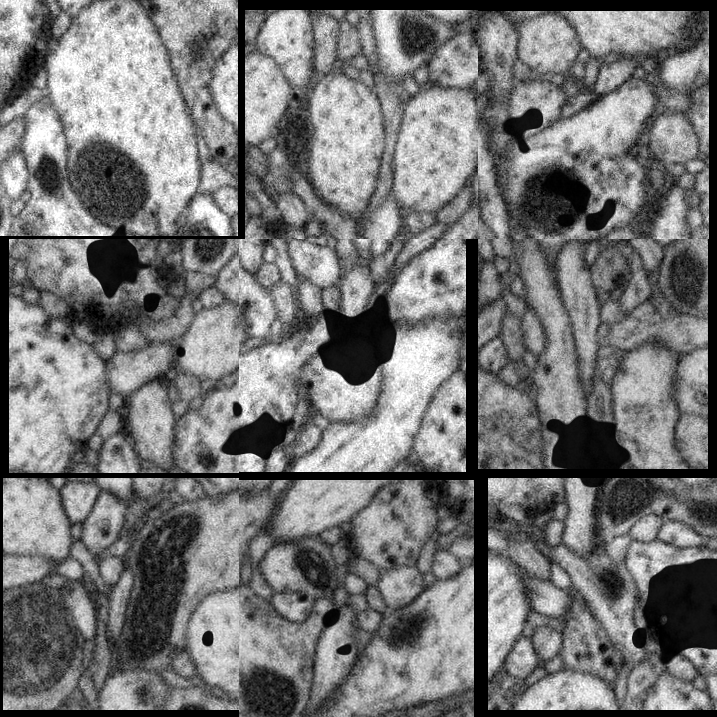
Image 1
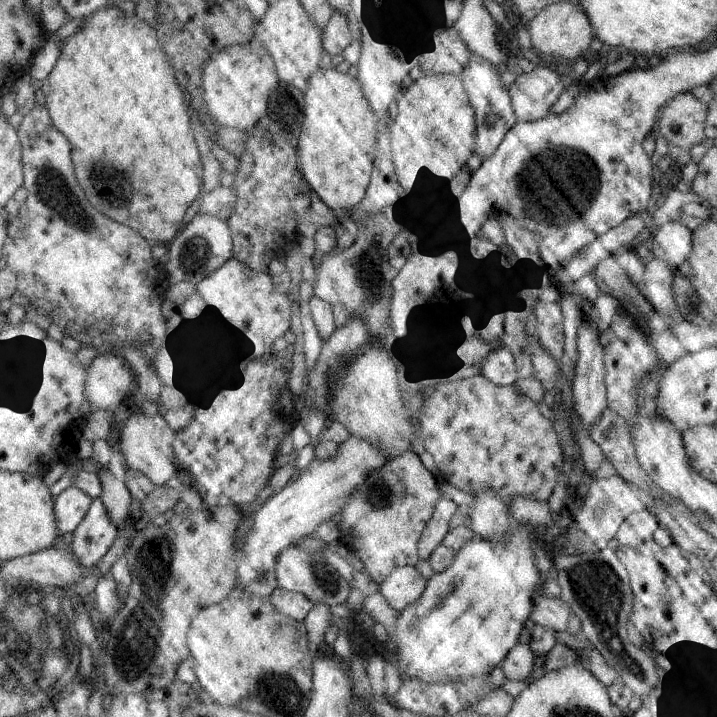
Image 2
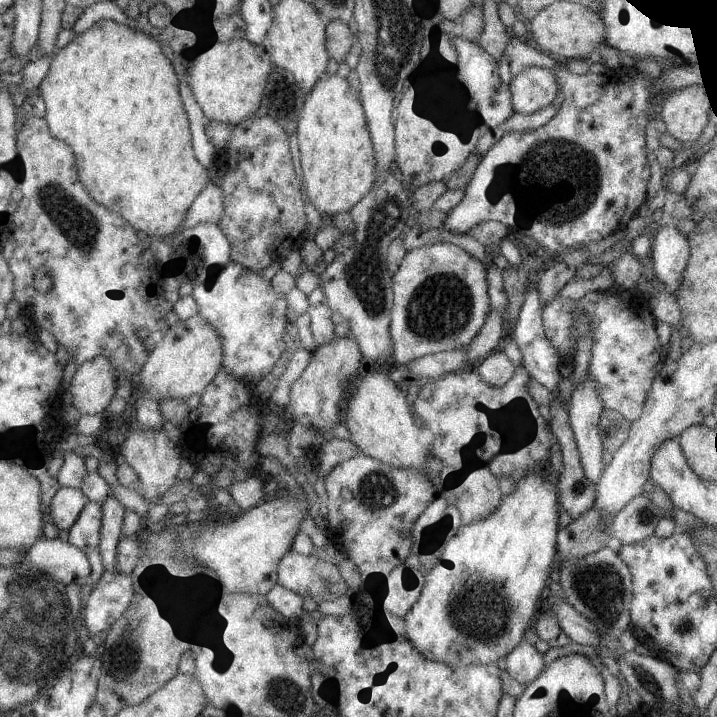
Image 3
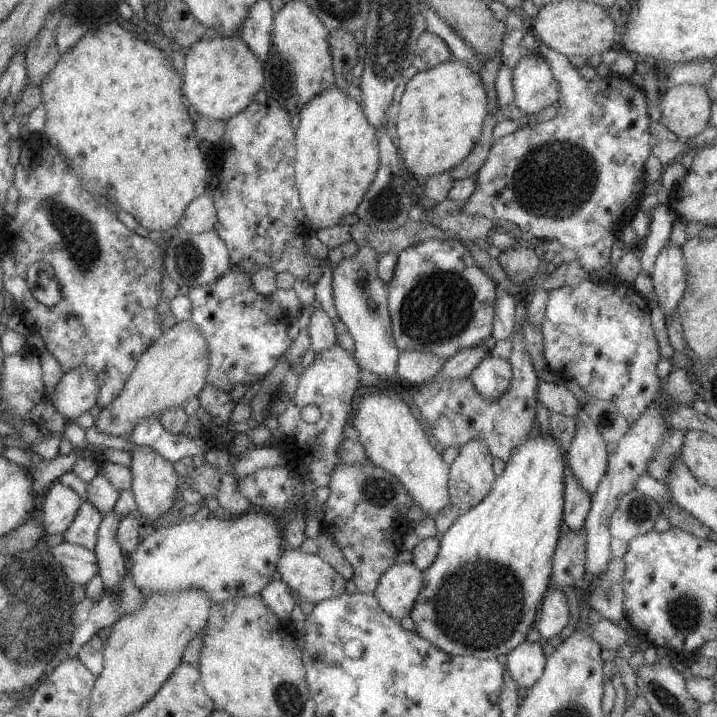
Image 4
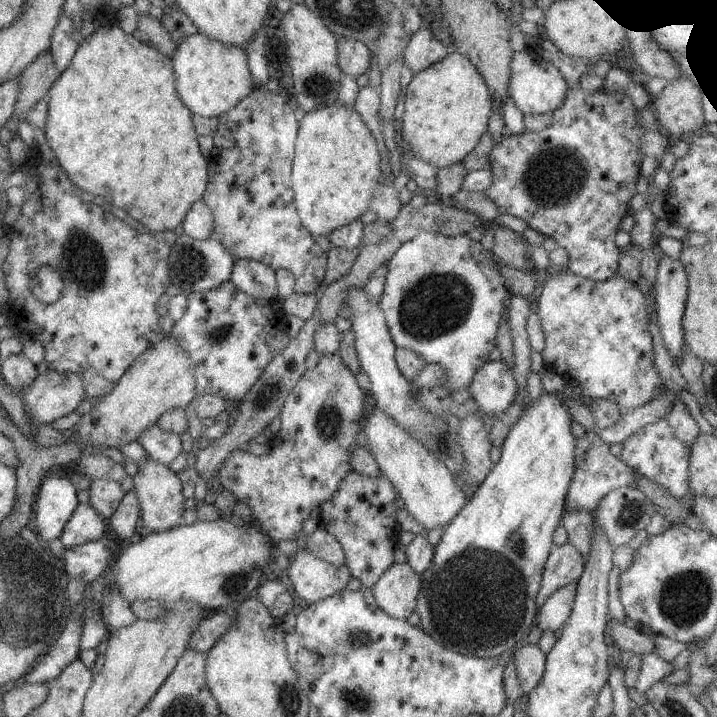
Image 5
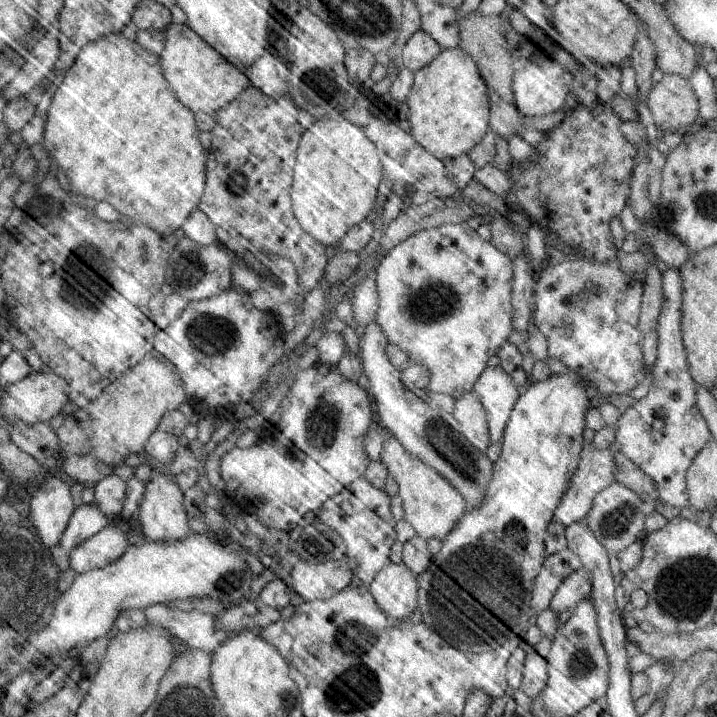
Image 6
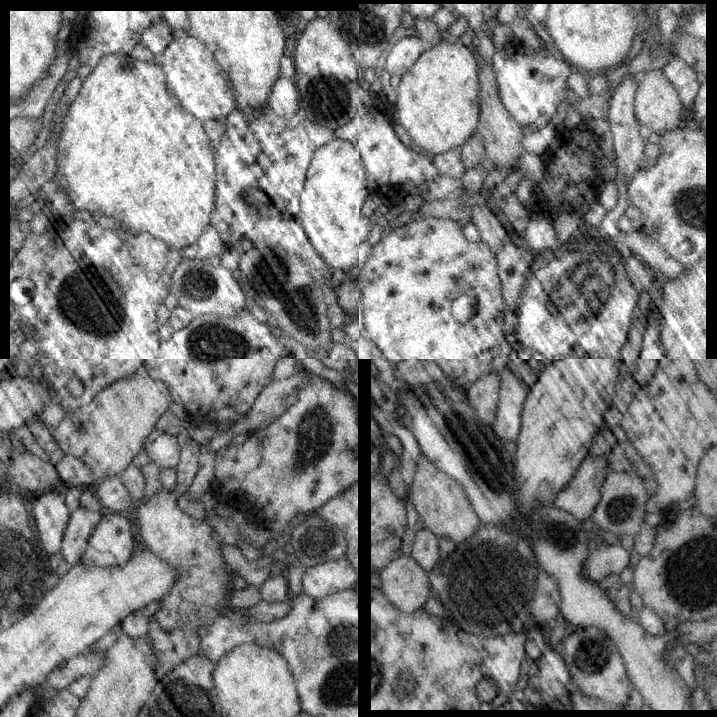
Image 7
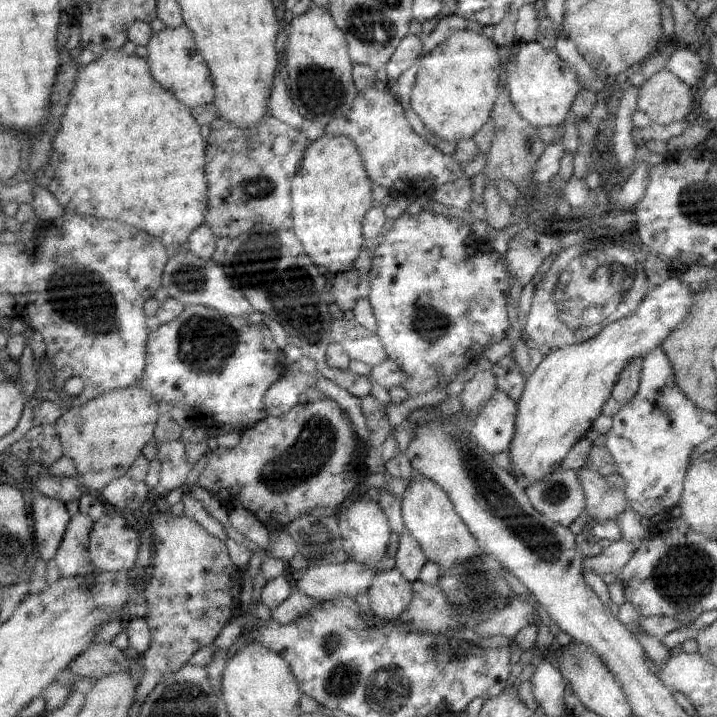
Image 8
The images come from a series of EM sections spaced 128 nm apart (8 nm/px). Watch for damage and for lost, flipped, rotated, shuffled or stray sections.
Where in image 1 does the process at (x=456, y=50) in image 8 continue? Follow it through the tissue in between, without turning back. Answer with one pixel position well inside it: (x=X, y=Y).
(x=438, y=147)

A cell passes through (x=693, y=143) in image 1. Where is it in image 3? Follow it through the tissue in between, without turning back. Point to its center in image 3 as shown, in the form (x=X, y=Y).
(x=685, y=113)

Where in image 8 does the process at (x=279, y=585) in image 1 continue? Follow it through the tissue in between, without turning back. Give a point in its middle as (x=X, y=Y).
(x=322, y=582)

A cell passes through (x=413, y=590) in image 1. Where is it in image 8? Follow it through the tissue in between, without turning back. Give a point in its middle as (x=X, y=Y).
(x=389, y=594)

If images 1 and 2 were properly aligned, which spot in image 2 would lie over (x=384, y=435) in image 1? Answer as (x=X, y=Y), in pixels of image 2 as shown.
(x=396, y=441)

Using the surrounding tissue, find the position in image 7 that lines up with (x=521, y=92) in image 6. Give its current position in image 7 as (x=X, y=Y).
(x=510, y=96)

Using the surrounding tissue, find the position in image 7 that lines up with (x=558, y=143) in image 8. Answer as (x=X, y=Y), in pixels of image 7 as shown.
(x=547, y=147)

